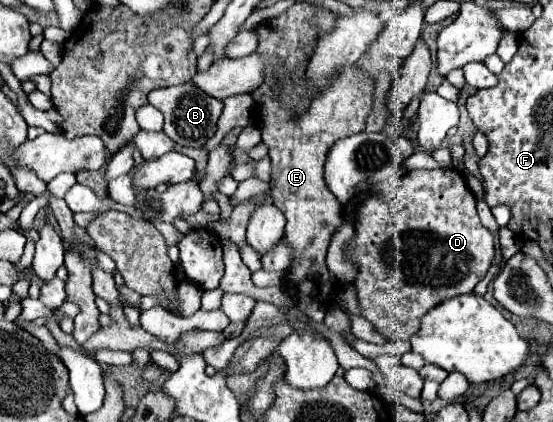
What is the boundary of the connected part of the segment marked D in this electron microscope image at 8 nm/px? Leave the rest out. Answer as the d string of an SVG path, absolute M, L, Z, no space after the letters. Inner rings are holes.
M418 169L418 171L410 171L406 175L389 178L387 181L375 185L368 199L362 201L362 205L358 207L354 237L346 245L346 259L358 267L358 275L354 279L354 289L356 289L356 297L358 297L360 315L364 319L368 319L374 325L374 329L390 341L398 341L398 339L408 341L410 335L416 331L416 325L420 325L420 317L428 309L432 309L432 305L438 305L440 301L454 297L454 295L460 295L460 293L470 293L476 287L476 283L480 279L484 279L484 275L488 273L494 255L496 255L494 235L480 223L474 193L468 189L466 179L458 169Z

